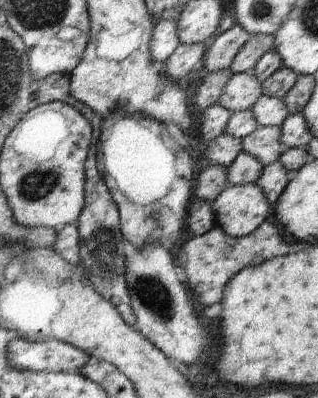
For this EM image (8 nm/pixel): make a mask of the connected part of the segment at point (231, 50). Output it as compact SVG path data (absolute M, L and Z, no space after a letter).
M235 23L225 33L217 36L205 51L202 67L207 72L229 69L241 47L252 37L241 25Z

